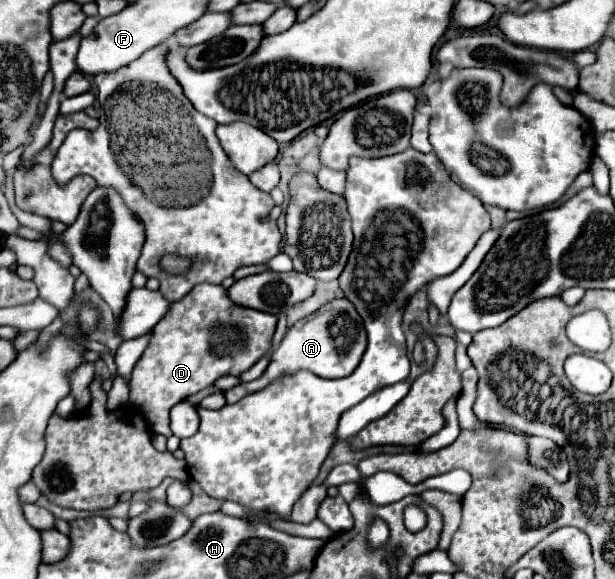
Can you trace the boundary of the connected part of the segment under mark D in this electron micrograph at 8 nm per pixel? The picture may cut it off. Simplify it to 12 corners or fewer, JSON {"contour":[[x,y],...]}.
{"contour":[[221,285],[171,303],[129,401],[171,437],[171,407],[271,347],[277,317]]}

